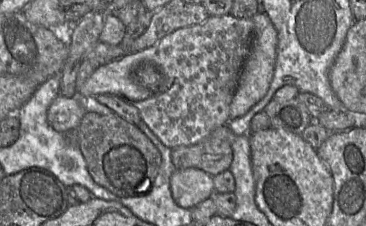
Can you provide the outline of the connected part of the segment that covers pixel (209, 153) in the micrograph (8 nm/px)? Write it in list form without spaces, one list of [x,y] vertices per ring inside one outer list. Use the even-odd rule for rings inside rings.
[[[211,137],[194,145],[180,146],[171,151],[171,160],[176,170],[197,168],[212,177],[229,170],[232,159],[231,144]]]

